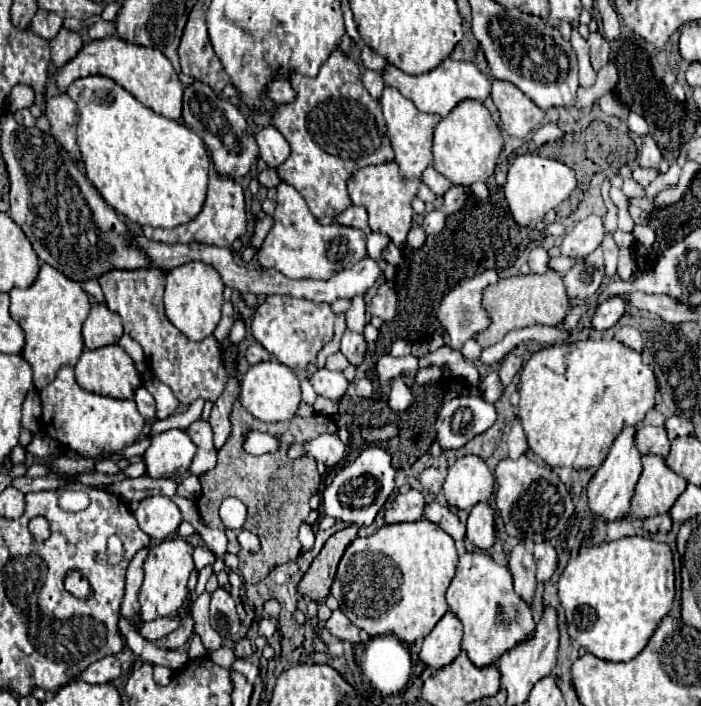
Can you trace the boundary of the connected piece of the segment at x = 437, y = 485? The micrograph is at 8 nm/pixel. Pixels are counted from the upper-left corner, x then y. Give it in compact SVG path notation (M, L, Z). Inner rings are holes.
M426 468L420 476L418 476L420 484L432 492L432 494L438 494L442 490L442 484L444 484L444 474L438 470L438 468Z

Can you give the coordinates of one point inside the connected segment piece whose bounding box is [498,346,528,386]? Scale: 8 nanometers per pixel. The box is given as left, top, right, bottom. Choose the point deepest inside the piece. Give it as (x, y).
(512, 363)

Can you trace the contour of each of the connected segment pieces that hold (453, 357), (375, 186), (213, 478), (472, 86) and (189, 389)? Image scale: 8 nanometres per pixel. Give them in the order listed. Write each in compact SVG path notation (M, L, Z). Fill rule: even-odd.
M442 346L434 354L428 354L428 356L419 359L419 369L432 366L432 364L436 364L440 368L446 366L453 376L468 381L466 383L469 385L479 386L481 382L480 378L478 378L477 369L464 359L460 351L453 350L450 346Z
M396 162L390 164L378 164L378 166L366 166L354 172L348 180L348 194L354 206L364 206L368 212L368 226L370 230L380 230L390 236L390 240L396 244L396 248L402 248L406 244L408 230L412 228L412 208L410 202L416 196L420 180L406 180L400 176Z
M238 400L234 402L234 408L230 412L230 422L232 422L232 432L230 432L230 438L226 440L226 444L218 450L216 468L208 470L200 476L202 496L198 498L196 506L198 506L198 512L200 512L202 520L210 528L224 530L222 520L218 516L220 502L226 496L234 496L234 498L238 498L246 504L248 518L244 522L244 530L250 530L258 536L260 550L252 552L252 556L246 556L244 550L238 544L238 530L224 530L224 532L228 536L228 552L232 552L240 558L238 570L240 570L244 582L246 584L256 584L262 578L266 578L268 572L274 570L276 566L298 558L298 554L300 554L298 528L306 522L306 518L310 514L308 500L318 492L318 484L320 484L320 474L316 470L316 460L310 458L310 456L300 456L300 458L292 460L288 456L288 448L296 442L310 442L324 432L336 434L336 422L330 416L314 414L312 418L294 416L292 420L286 420L286 422L264 424L264 422L252 418L252 414L248 414L240 406ZM248 430L280 434L282 436L280 450L272 456L250 456L250 454L246 454L244 448L242 448L242 442L244 442L244 434ZM240 554L244 554L244 556L240 556Z
M446 58L438 68L420 74L420 76L410 76L404 74L402 70L394 68L388 64L388 68L382 74L384 82L388 86L394 86L400 90L400 94L408 100L414 102L414 106L420 112L430 112L430 114L440 114L442 118L448 116L460 102L464 100L478 100L484 102L490 96L490 86L492 86L492 78L482 74L472 62L456 62L452 58Z
M112 270L98 280L106 296L106 306L110 312L118 314L124 322L124 334L134 338L152 368L152 372L172 388L180 404L192 404L196 398L212 400L222 394L226 386L226 370L222 366L222 350L216 338L206 338L204 342L188 342L180 330L176 330L164 314L163 294L166 284L165 272L154 270Z

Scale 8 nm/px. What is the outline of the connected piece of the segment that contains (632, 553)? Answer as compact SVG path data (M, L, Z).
M620 538L580 548L558 580L566 630L574 642L596 658L628 662L636 658L674 600L674 564L668 544L650 538Z

